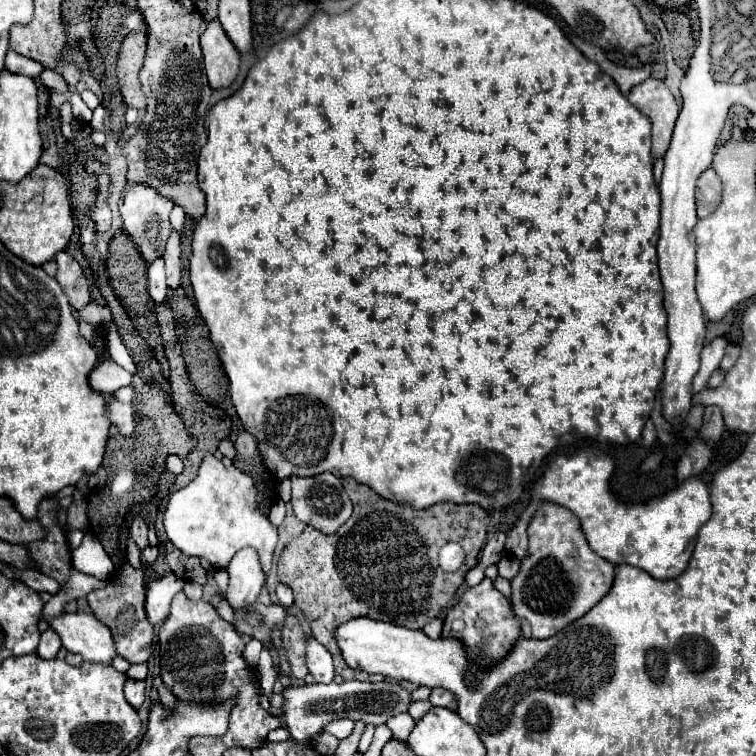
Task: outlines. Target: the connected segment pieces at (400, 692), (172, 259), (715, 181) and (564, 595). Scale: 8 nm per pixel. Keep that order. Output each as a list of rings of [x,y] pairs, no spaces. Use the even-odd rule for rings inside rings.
[[[343,681],[343,683],[329,683],[329,685],[293,685],[285,693],[285,725],[291,737],[301,743],[309,745],[315,735],[319,735],[321,727],[335,719],[351,719],[363,721],[365,725],[383,725],[389,717],[407,711],[409,707],[409,691],[405,691],[399,683],[365,683],[365,681]]]
[[[171,229],[171,235],[169,235],[165,251],[163,251],[163,261],[165,261],[167,285],[179,287],[181,285],[181,237],[173,229]]]
[[[707,169],[701,173],[701,177],[697,179],[697,191],[695,191],[695,199],[697,199],[697,217],[705,219],[707,215],[711,215],[715,211],[715,207],[721,203],[721,181],[715,173],[715,169]]]
[[[543,501],[539,503],[539,509],[535,511],[531,523],[529,523],[529,549],[527,555],[521,561],[519,573],[511,579],[511,607],[515,611],[515,617],[521,627],[521,637],[525,639],[549,639],[557,635],[561,629],[583,617],[593,605],[597,605],[609,591],[613,583],[613,565],[599,557],[587,543],[585,533],[581,531],[579,519],[565,507]]]

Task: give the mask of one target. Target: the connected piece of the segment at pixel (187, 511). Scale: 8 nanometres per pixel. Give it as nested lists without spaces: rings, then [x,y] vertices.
[[[211,453],[205,455],[197,477],[171,495],[165,509],[165,533],[185,555],[205,557],[215,569],[225,569],[239,549],[253,547],[265,571],[269,571],[277,545],[277,527],[259,511],[257,489],[251,475],[233,465],[223,467]]]

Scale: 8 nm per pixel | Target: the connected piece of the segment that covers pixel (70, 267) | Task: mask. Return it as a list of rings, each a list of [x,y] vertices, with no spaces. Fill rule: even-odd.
[[[65,251],[57,253],[55,261],[57,261],[55,279],[63,287],[63,293],[67,295],[71,307],[75,311],[81,311],[89,303],[89,285],[87,285],[87,279],[83,277],[79,263],[71,255],[67,255]]]

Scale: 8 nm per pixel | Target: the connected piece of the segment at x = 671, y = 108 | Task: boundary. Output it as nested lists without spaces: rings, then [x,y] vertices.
[[[649,77],[631,89],[627,99],[653,123],[653,157],[663,155],[669,147],[671,133],[679,115],[679,105],[669,87],[665,81]]]

